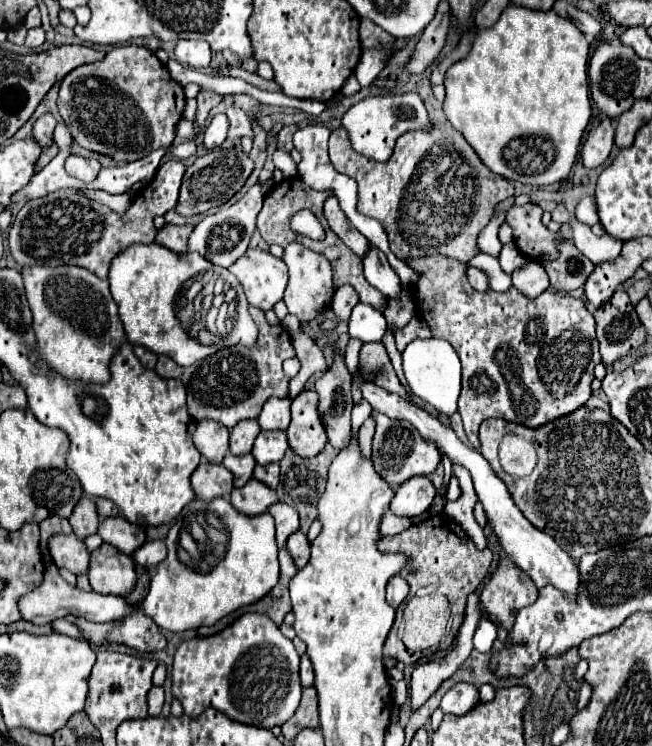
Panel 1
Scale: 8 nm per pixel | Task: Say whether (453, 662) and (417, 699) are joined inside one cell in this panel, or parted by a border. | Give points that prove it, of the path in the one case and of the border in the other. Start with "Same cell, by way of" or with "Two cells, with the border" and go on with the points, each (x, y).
Same cell, by way of (418, 685)

